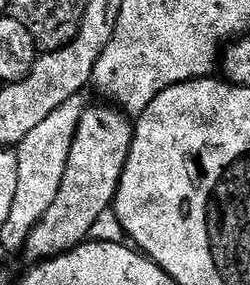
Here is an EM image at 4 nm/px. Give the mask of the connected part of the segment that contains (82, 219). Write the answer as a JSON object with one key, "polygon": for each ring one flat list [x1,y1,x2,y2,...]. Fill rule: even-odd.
{"polygon":[[99,104,93,109,92,106,85,108,70,147,70,159,62,175,62,187,58,187,58,195,54,195,54,203,50,203,44,218,30,231,26,246,29,262,49,261,84,244,93,236,100,216,113,208,132,146,134,125,129,114,111,104]]}

